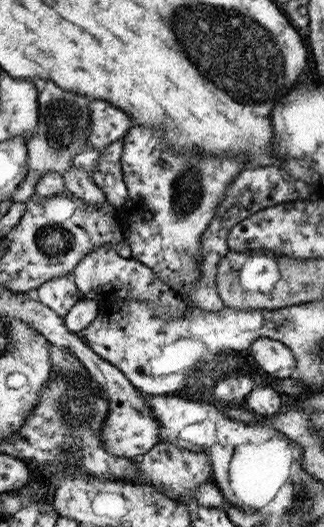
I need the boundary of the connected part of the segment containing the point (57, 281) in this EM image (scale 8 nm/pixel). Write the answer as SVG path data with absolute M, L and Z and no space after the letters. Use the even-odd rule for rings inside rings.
M71 273L53 278L37 288L36 292L38 293L38 301L62 318L71 311L77 302L83 299Z

